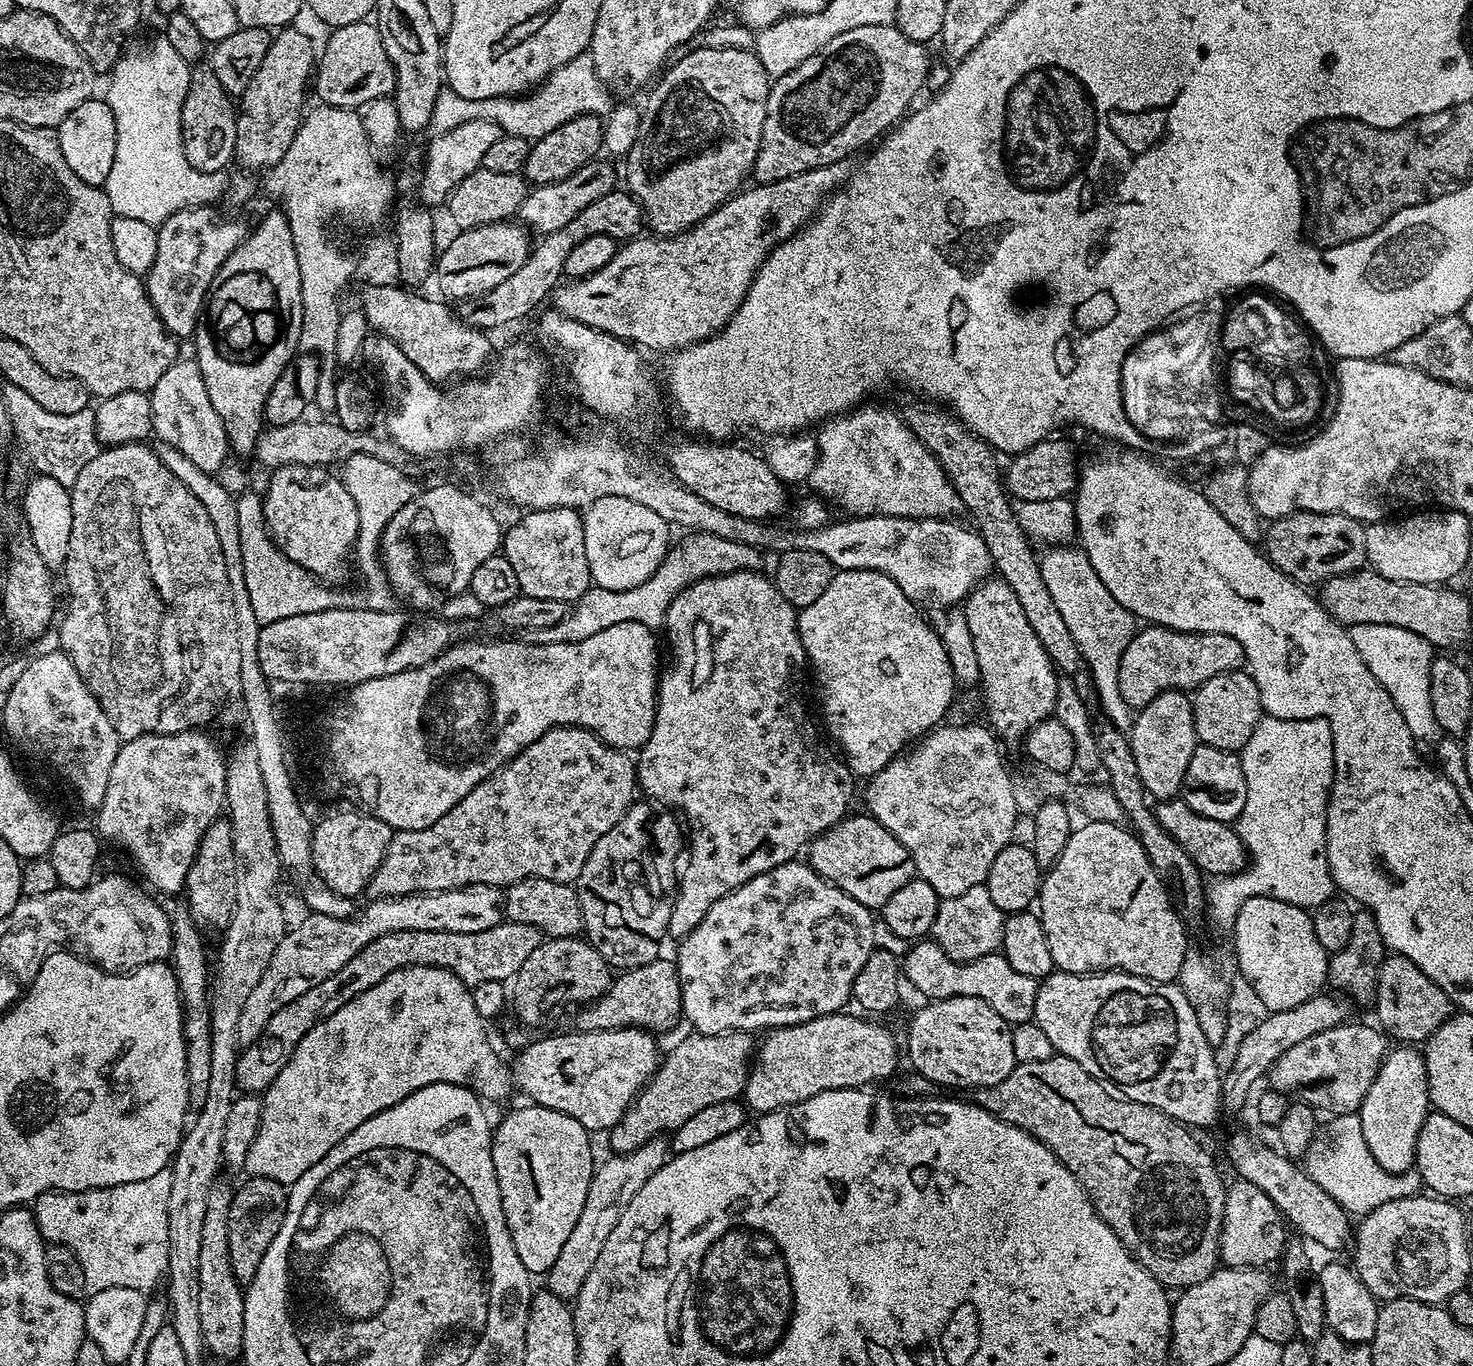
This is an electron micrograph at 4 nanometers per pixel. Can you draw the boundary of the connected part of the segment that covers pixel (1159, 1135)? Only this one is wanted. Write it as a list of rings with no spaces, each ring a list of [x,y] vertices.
[[[1059,1054],[1046,1058],[1046,1062],[1017,1064],[1014,1070],[1010,1070],[1010,1074],[1006,1074],[1006,1078],[1002,1078],[1002,1082],[998,1082],[989,1088],[975,1089],[974,1103],[980,1108],[985,1108],[990,1114],[997,1116],[1002,1122],[1006,1122],[1010,1126],[1018,1126],[1018,1130],[1023,1132],[1029,1132],[1034,1139],[1042,1142],[1042,1146],[1049,1148],[1062,1162],[1062,1166],[1066,1166],[1066,1170],[1070,1170],[1070,1174],[1074,1174],[1074,1178],[1078,1178],[1078,1182],[1086,1190],[1090,1202],[1096,1208],[1097,1214],[1102,1218],[1102,1222],[1106,1222],[1106,1226],[1110,1226],[1110,1230],[1114,1230],[1114,1234],[1120,1239],[1122,1246],[1126,1246],[1129,1254],[1159,1284],[1164,1285],[1165,1289],[1173,1290],[1172,1288],[1176,1288],[1175,1290],[1183,1290],[1189,1288],[1198,1282],[1202,1282],[1208,1275],[1216,1271],[1218,1261],[1220,1260],[1219,1245],[1214,1242],[1212,1244],[1200,1244],[1199,1232],[1200,1223],[1204,1220],[1204,1204],[1210,1203],[1211,1200],[1216,1200],[1216,1202],[1223,1201],[1226,1191],[1226,1180],[1220,1177],[1220,1172],[1216,1169],[1216,1164],[1212,1161],[1211,1154],[1191,1136],[1193,1133],[1173,1116],[1168,1116],[1162,1110],[1151,1108],[1142,1102],[1124,1099],[1123,1096],[1113,1091],[1103,1079],[1086,1074],[1086,1070],[1082,1070],[1082,1066],[1078,1066],[1078,1062],[1074,1062],[1070,1058]]]

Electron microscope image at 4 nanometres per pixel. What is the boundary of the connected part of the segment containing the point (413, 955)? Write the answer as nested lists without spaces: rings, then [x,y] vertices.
[[[502,922],[498,926],[494,926],[490,930],[479,932],[478,934],[392,932],[388,936],[378,938],[366,945],[357,956],[350,958],[350,962],[346,962],[346,966],[342,966],[342,970],[338,970],[330,978],[318,982],[310,990],[306,990],[306,994],[302,994],[302,998],[298,998],[294,1002],[282,1006],[282,1010],[278,1010],[278,1014],[274,1014],[270,1018],[270,1022],[264,1028],[263,1035],[254,1041],[253,1044],[247,1045],[237,1055],[237,1089],[244,1094],[263,1094],[267,1092],[268,1087],[274,1082],[274,1078],[278,1078],[278,1070],[282,1070],[282,1066],[290,1058],[290,1054],[294,1054],[298,1042],[302,1042],[302,1038],[306,1038],[308,1031],[318,1021],[324,1019],[325,1016],[334,1014],[334,1010],[346,1006],[346,1002],[350,1002],[358,994],[362,994],[370,986],[374,986],[380,982],[386,974],[390,974],[394,970],[409,968],[410,966],[434,966],[435,968],[450,970],[462,983],[469,986],[475,986],[482,982],[498,982],[499,980],[508,982],[515,977],[516,972],[522,966],[522,962],[526,962],[526,958],[530,958],[530,953],[538,950],[541,939],[542,933],[540,929],[529,924],[513,924],[511,922]]]

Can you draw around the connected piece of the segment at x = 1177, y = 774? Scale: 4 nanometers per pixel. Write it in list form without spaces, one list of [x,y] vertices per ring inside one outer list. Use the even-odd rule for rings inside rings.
[[[1178,691],[1158,694],[1158,698],[1135,713],[1131,728],[1132,753],[1145,793],[1156,802],[1179,797],[1184,787],[1186,766],[1190,766],[1190,758],[1198,747],[1191,699]]]

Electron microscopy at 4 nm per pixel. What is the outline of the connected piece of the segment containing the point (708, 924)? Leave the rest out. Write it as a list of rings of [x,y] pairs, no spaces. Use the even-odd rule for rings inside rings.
[[[789,862],[770,870],[766,874],[758,874],[750,878],[738,890],[726,894],[706,913],[706,918],[698,922],[698,926],[690,936],[685,936],[679,941],[680,953],[674,956],[677,971],[680,973],[680,986],[684,989],[684,1011],[682,1013],[685,1021],[689,1020],[695,1031],[702,1034],[718,1034],[719,1032],[750,1032],[755,1033],[756,1028],[771,1030],[773,1028],[785,1028],[791,1024],[810,1022],[819,1016],[829,1016],[831,1012],[841,1011],[844,1003],[849,1003],[854,986],[854,978],[858,978],[858,970],[870,958],[874,947],[874,912],[873,909],[862,906],[862,902],[854,902],[850,894],[838,890],[830,881],[824,880],[812,869],[807,862]]]

